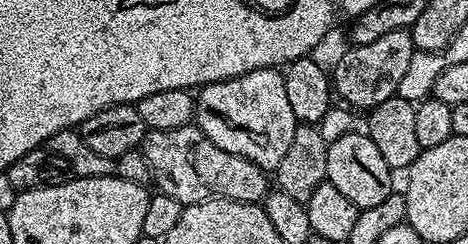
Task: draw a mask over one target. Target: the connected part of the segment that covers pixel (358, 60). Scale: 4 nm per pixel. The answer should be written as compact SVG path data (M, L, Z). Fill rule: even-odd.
M410 30L394 31L385 33L385 37L377 37L377 41L369 41L369 45L355 45L350 48L339 59L335 71L333 67L333 91L336 96L339 95L344 104L352 108L365 107L365 109L375 108L387 98L393 98L401 88L401 77L405 77L405 69L409 69L409 61L413 61L415 56L415 43L411 40Z

